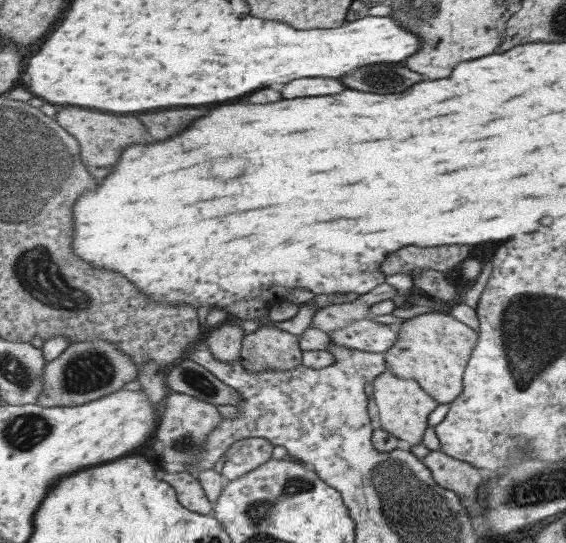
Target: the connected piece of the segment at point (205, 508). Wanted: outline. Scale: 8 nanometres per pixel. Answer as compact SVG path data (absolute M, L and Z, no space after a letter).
M186 470L179 473L166 472L163 480L174 486L180 502L186 508L189 508L192 512L198 512L198 514L213 514L214 504L207 497L197 474L189 473Z

